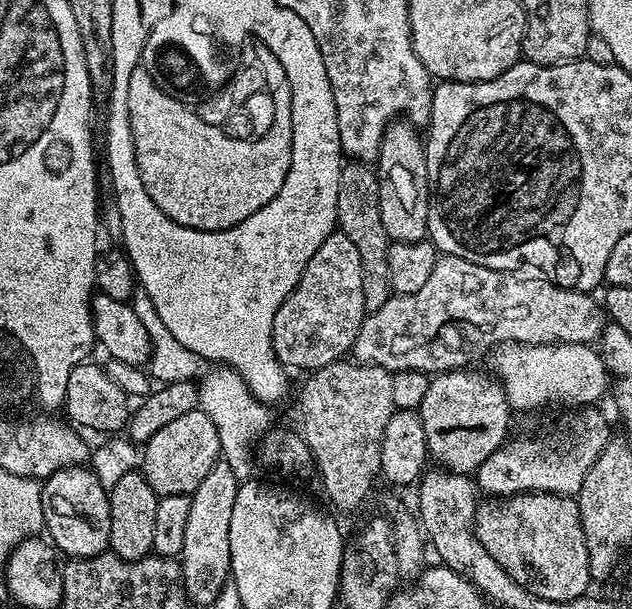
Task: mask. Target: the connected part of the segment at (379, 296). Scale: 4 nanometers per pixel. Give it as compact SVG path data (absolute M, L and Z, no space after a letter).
M347 161L342 168L338 195L336 196L337 229L360 252L360 280L364 280L364 308L367 312L384 308L392 296L390 273L388 272L388 252L391 240L384 232L384 220L380 220L380 192L378 175L367 163Z

